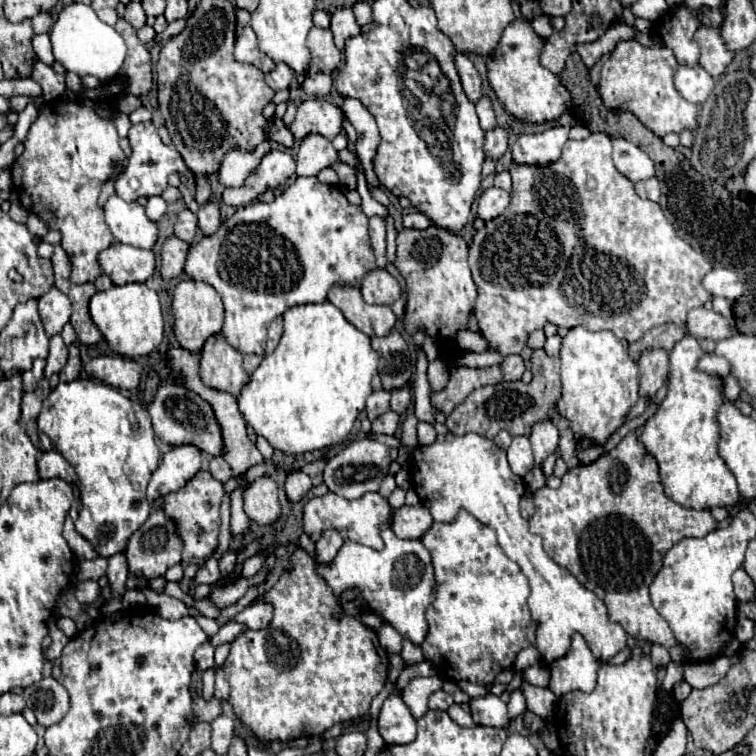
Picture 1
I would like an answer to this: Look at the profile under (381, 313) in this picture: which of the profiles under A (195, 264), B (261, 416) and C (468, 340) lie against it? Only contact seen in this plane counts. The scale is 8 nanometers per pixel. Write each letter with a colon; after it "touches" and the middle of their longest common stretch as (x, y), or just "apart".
A: touches (340, 284)
B: touches (346, 318)
C: apart

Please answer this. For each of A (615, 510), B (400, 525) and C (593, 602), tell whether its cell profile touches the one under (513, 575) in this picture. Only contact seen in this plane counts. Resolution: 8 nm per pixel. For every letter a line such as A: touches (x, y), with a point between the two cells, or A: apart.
A: apart
B: touches (427, 530)
C: touches (506, 556)

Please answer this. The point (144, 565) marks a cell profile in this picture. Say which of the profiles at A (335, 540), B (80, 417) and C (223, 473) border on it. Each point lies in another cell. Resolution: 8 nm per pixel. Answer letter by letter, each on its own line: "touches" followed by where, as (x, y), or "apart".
A: apart
B: touches (136, 529)
C: apart

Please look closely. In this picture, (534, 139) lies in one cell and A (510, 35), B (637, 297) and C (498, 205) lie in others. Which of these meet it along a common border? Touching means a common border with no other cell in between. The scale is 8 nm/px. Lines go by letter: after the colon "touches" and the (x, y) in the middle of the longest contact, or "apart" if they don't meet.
A: touches (559, 115)
B: touches (541, 164)
C: apart

